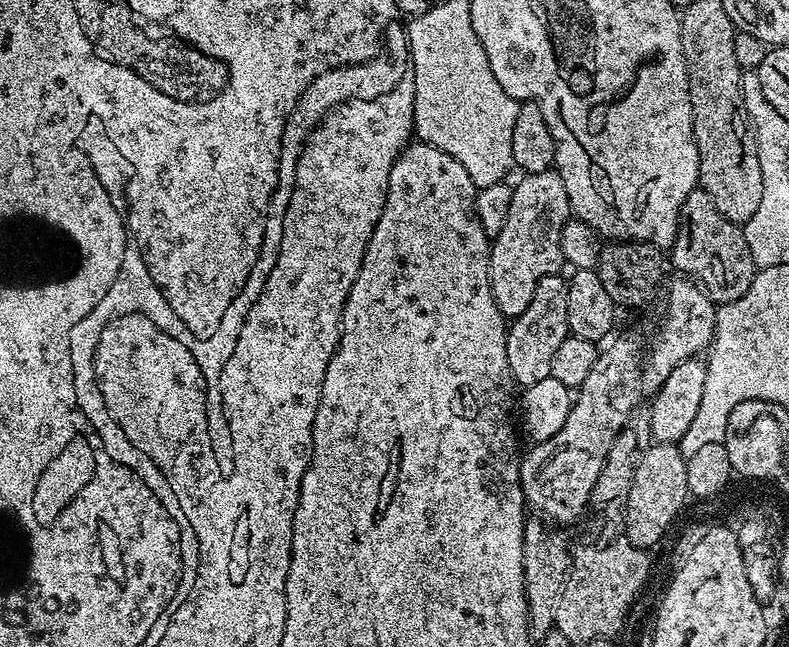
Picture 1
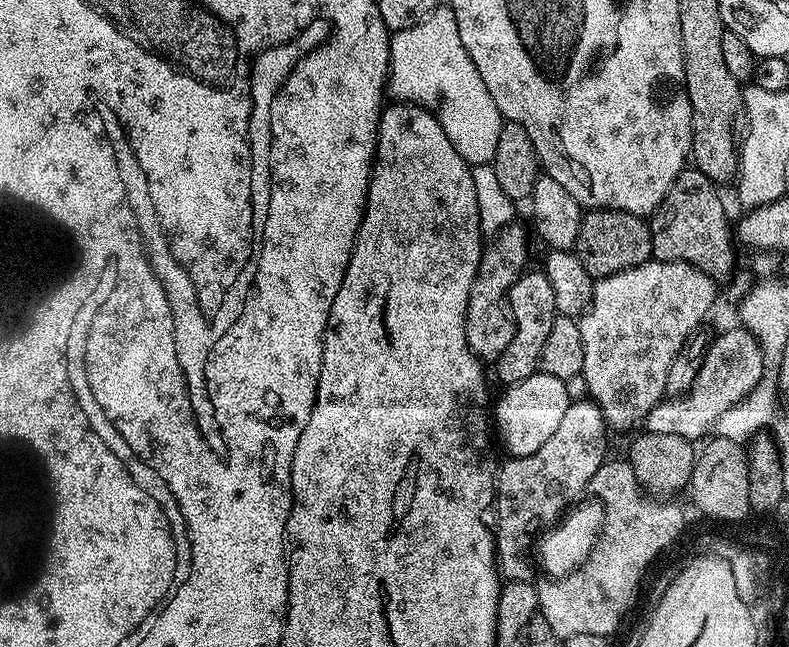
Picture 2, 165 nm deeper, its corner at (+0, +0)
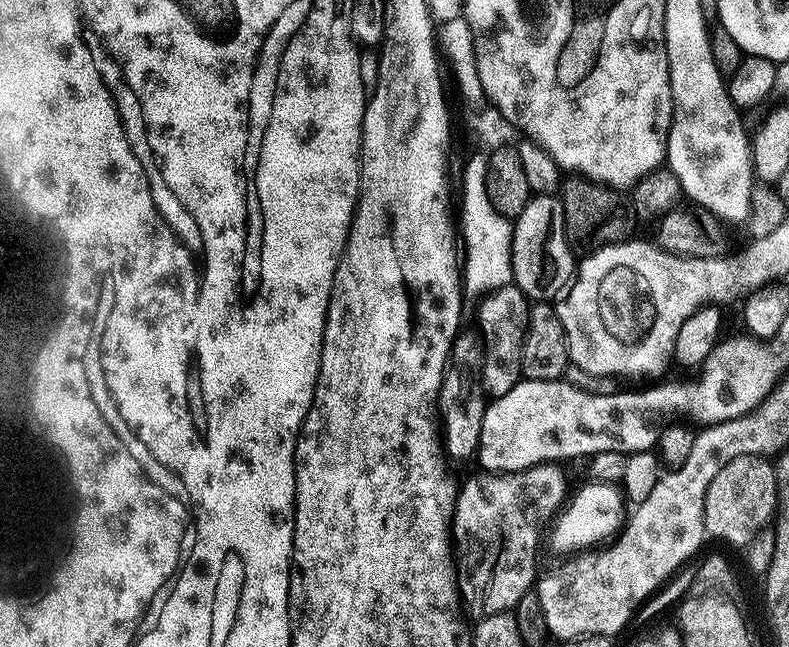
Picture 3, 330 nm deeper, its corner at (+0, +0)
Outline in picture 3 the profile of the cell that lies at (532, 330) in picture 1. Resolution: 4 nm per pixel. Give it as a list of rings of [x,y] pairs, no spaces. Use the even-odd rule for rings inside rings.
[[[511,282],[484,296],[478,306],[480,306],[478,326],[486,341],[482,383],[485,393],[495,398],[514,390],[514,386],[522,379],[522,350],[528,334],[530,301],[526,293],[516,283]]]

